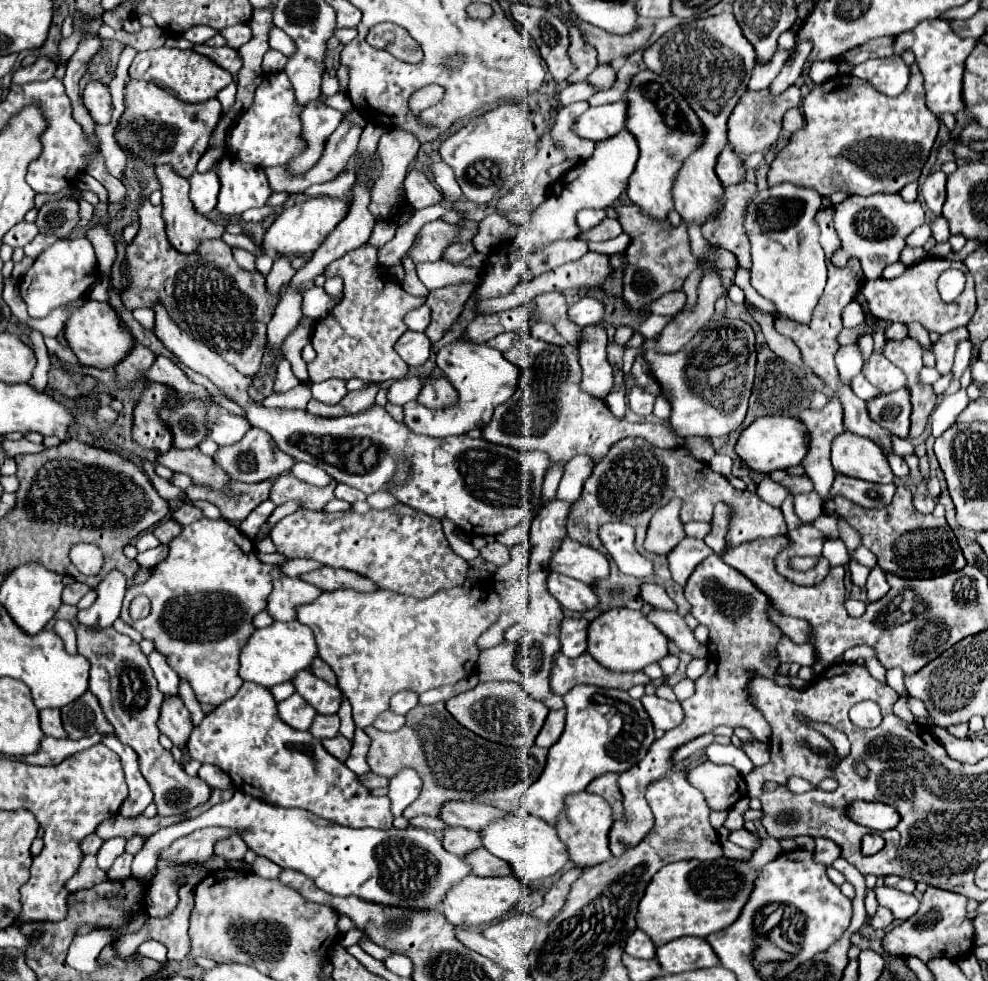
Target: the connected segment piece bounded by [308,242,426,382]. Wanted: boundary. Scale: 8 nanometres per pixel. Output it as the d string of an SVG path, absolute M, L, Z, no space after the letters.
M368 242L330 262L324 276L338 276L344 280L344 298L314 326L312 346L316 350L316 358L308 364L310 380L322 382L334 376L342 380L360 378L364 382L386 382L404 378L408 374L408 364L398 356L394 344L398 336L406 332L402 322L404 312L418 308L426 298L408 294L394 276L382 272L378 248Z

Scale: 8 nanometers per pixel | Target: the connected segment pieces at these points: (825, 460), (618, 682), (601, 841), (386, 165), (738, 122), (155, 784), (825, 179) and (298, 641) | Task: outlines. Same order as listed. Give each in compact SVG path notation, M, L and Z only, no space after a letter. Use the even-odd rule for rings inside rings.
M836 396L830 398L824 410L804 410L800 420L808 426L810 446L808 454L802 460L806 474L814 482L814 490L822 498L822 502L830 500L830 488L834 482L834 468L830 464L830 444L832 440L846 432L842 422L842 404Z
M588 652L578 658L566 658L558 654L550 674L550 686L556 694L566 694L576 684L594 684L604 688L630 690L636 684L648 684L650 678L644 672L612 672L600 666Z
M584 790L584 792L568 794L564 798L564 810L558 814L556 830L560 840L566 842L570 860L576 866L596 866L612 858L612 852L608 848L608 832L612 828L612 822L614 822L612 808L602 796Z
M388 128L384 130L380 142L378 142L378 154L382 158L382 174L380 178L376 180L374 184L374 190L372 190L372 202L370 202L370 212L376 216L376 220L384 220L388 218L388 214L392 214L396 210L396 204L402 202L402 196L404 196L404 178L406 178L406 170L408 170L408 164L410 160L416 156L420 148L420 142L416 140L416 136L408 130L402 130L402 128Z
M798 86L788 88L788 92L784 92L784 96L776 96L776 100L768 100L768 90L756 90L756 92L746 90L728 118L728 144L742 160L746 160L746 156L754 152L770 148L778 140L778 134L782 130L784 112L788 108L800 106L800 102L802 102L802 92ZM764 104L772 104L772 108L764 108Z
M78 624L76 636L78 636L78 652L86 656L86 660L90 660L92 664L88 690L100 700L104 714L114 726L116 738L132 746L140 756L140 768L154 792L158 814L174 816L174 814L188 812L198 804L204 804L210 798L212 792L210 786L198 776L188 776L184 768L174 760L172 752L162 748L162 744L158 742L160 732L156 720L160 716L160 706L164 696L158 690L154 672L148 664L148 656L140 650L140 646L130 636L116 632L112 626L94 630L90 626Z
M916 62L912 64L912 76L908 88L896 96L888 98L856 76L836 76L820 86L814 86L802 102L804 126L792 134L790 144L780 150L768 172L768 186L790 182L794 186L804 186L816 190L820 196L830 196L838 190L848 190L852 194L868 196L876 192L900 192L908 182L920 178L922 166L934 146L940 120L932 116L924 98L924 79Z
M298 620L294 622L274 622L272 626L268 628L260 628L256 630L248 644L242 648L242 654L240 654L240 676L248 682L256 682L264 688L272 688L276 684L282 684L282 682L292 682L296 678L298 672L306 670L312 666L312 660L318 656L318 648L316 648L316 638L312 634L312 630L304 624L300 624Z

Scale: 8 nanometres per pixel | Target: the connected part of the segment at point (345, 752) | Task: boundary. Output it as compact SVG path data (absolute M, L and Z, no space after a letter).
M338 734L338 736L334 736L334 738L326 738L326 740L322 740L322 746L324 746L334 758L338 758L340 762L346 762L346 758L350 756L352 742L346 740L342 734Z

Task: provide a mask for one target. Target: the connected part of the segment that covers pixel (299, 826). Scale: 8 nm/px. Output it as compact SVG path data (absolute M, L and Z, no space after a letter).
M234 792L228 802L212 806L208 812L174 822L148 836L144 848L134 856L132 874L140 882L152 878L156 860L174 840L188 836L206 826L224 826L246 830L244 842L258 856L266 856L280 868L290 868L308 876L320 890L334 896L358 896L364 902L410 908L410 910L440 910L448 890L470 874L470 864L444 850L442 842L428 830L408 826L404 830L376 828L344 828L328 824L300 808L276 808L264 804L244 792Z

